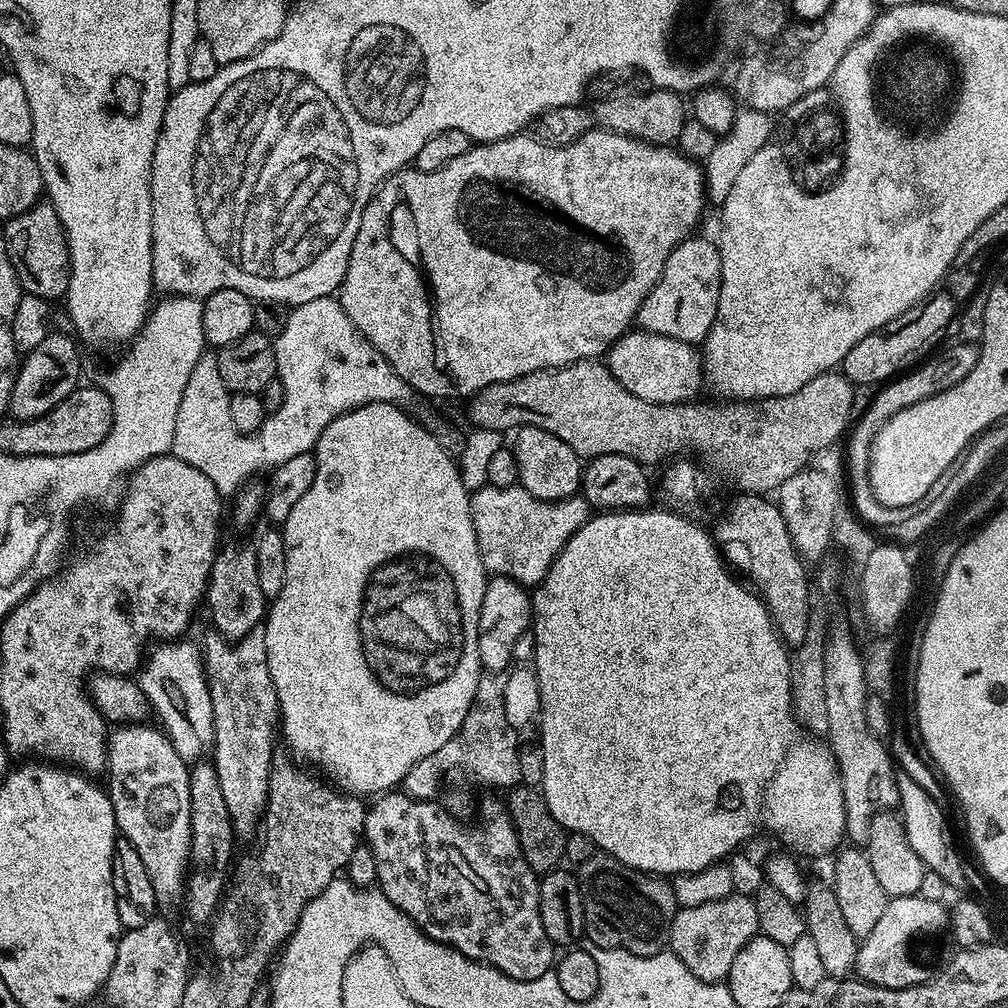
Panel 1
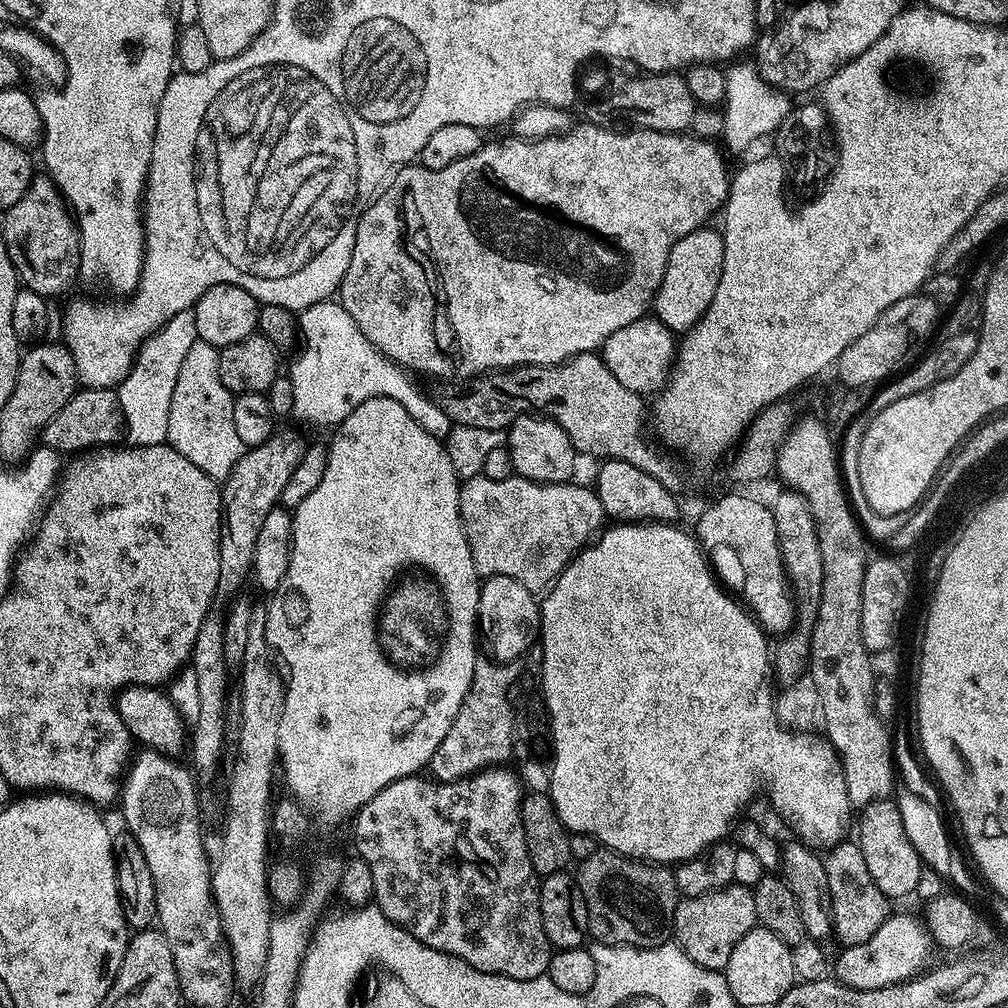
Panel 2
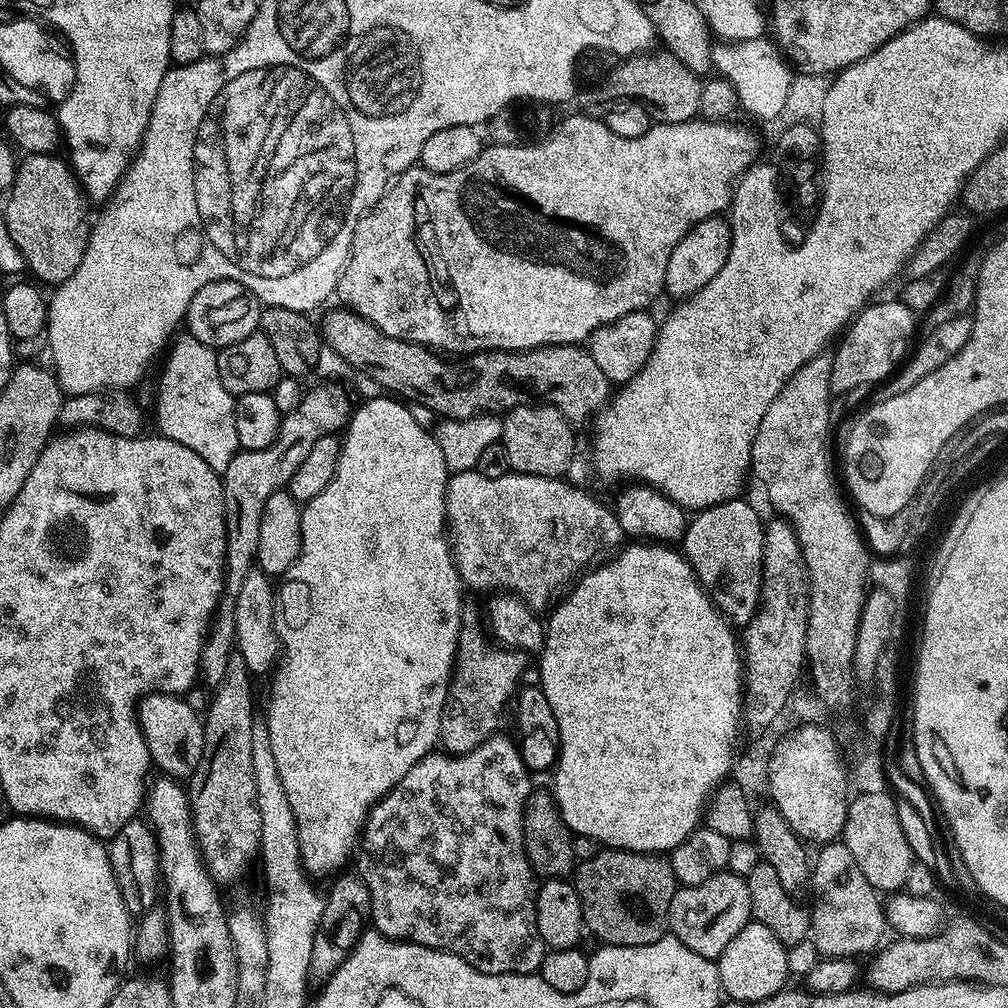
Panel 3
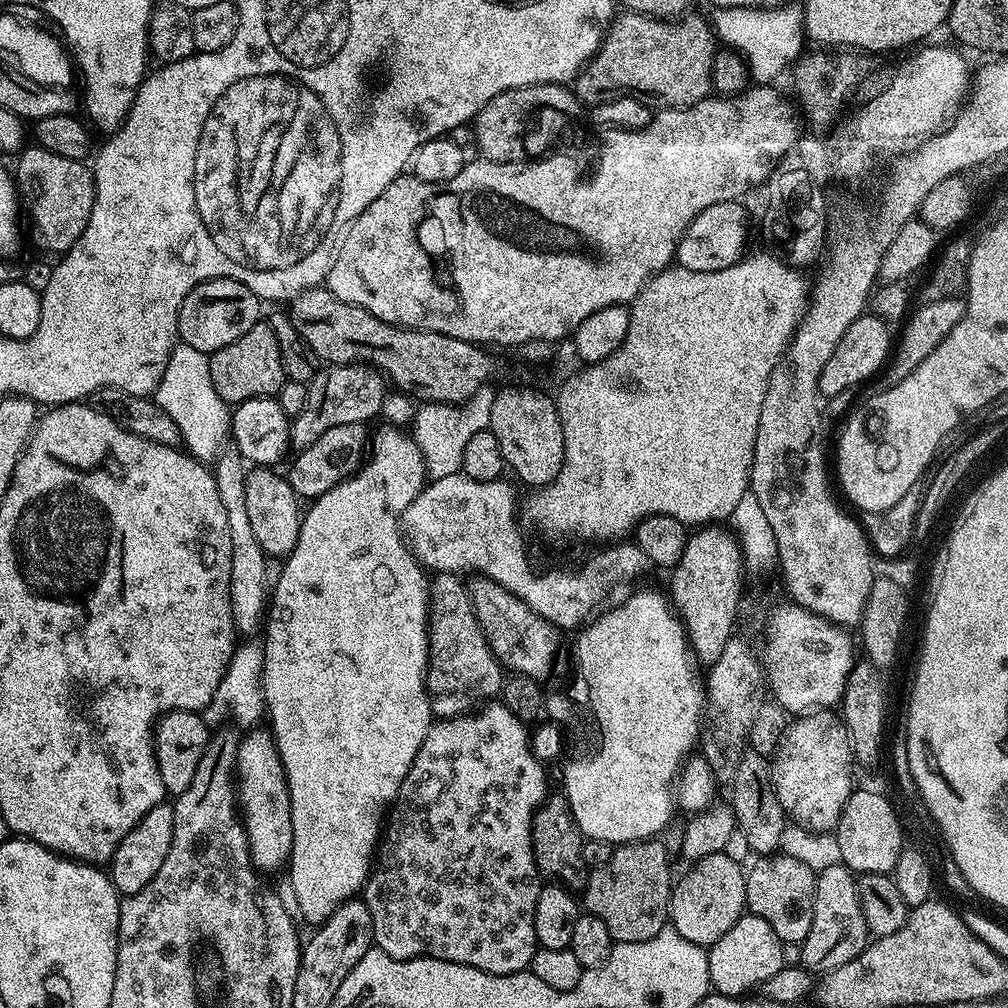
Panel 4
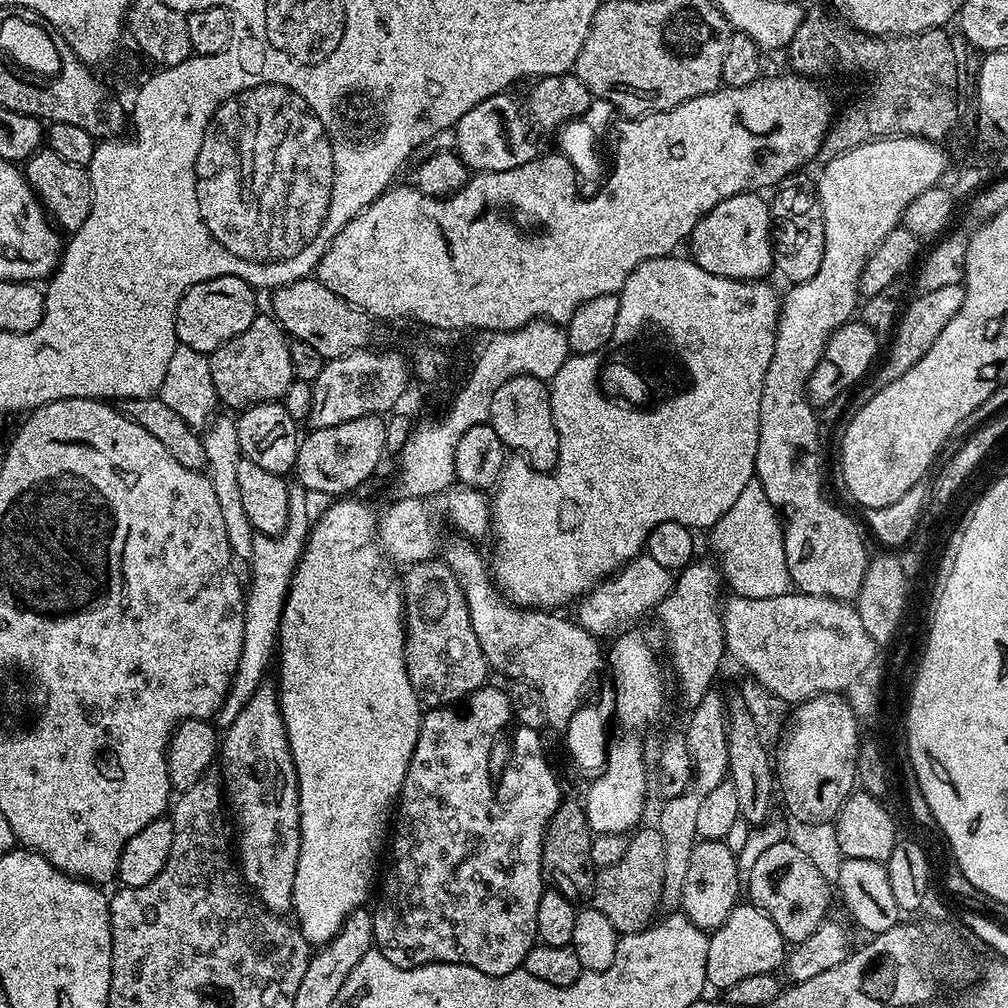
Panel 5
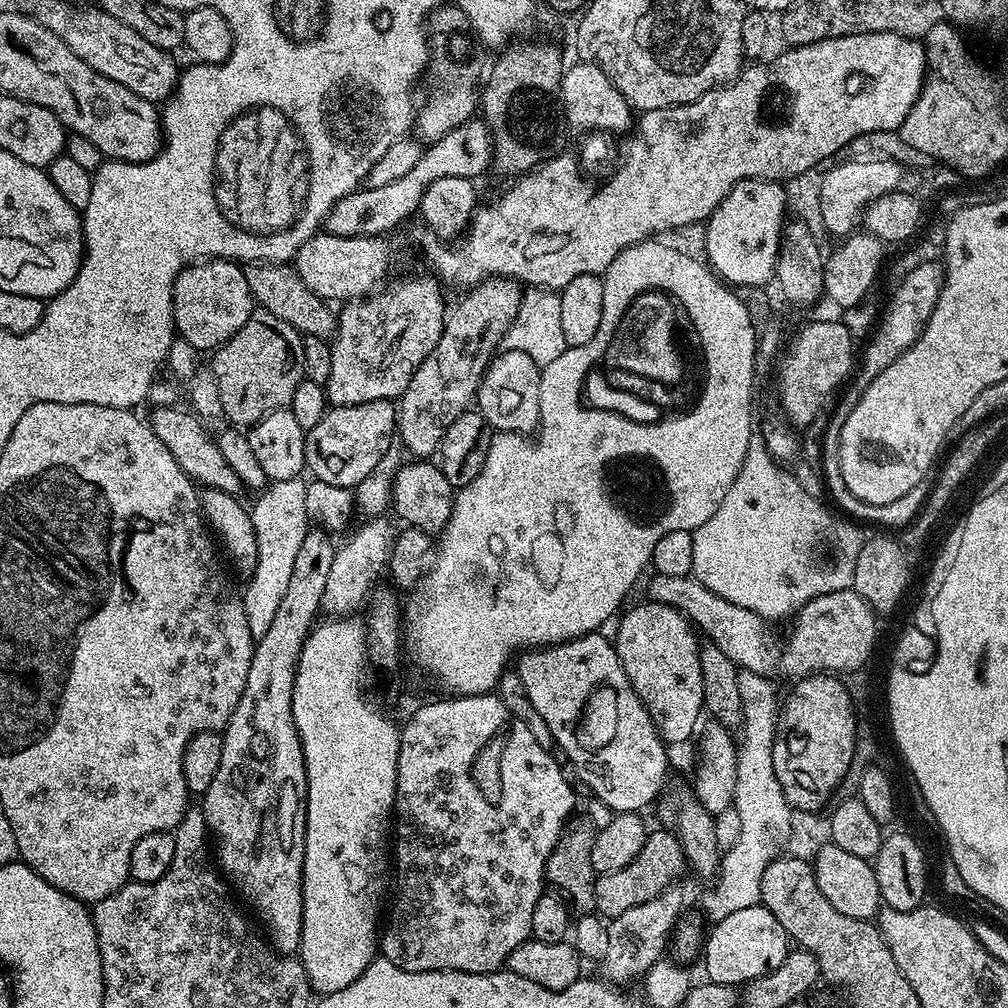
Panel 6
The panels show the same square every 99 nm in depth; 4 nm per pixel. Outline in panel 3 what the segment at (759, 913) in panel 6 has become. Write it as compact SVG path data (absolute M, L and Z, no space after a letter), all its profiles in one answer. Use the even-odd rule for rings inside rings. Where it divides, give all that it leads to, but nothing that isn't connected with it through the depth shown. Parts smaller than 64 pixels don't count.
M749 922L734 938L730 938L730 946L722 950L716 960L716 968L720 971L720 986L728 1000L738 1002L758 1002L770 998L774 994L785 991L790 973L787 968L788 948L764 924Z

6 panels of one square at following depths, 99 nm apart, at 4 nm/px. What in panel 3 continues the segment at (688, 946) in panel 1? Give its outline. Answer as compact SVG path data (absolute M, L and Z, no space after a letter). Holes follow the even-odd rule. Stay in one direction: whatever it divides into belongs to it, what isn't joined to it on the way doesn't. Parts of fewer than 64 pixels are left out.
M727 870L706 878L706 882L701 884L686 884L677 887L668 911L668 927L671 935L677 936L683 944L690 946L690 950L694 950L694 954L702 954L702 958L707 960L719 958L722 950L730 946L730 938L734 938L734 934L738 934L738 930L745 928L752 919L752 903L747 879L735 876L733 872Z

